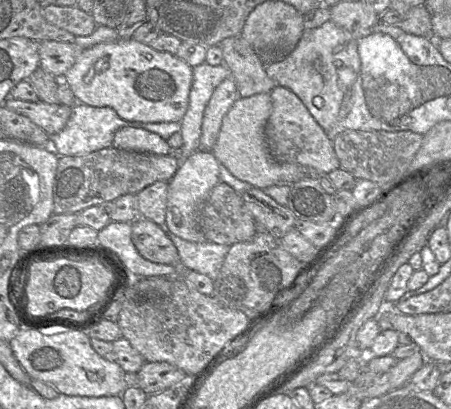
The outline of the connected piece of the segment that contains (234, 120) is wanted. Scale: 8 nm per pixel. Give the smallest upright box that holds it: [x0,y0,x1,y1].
[212,93,320,189]

